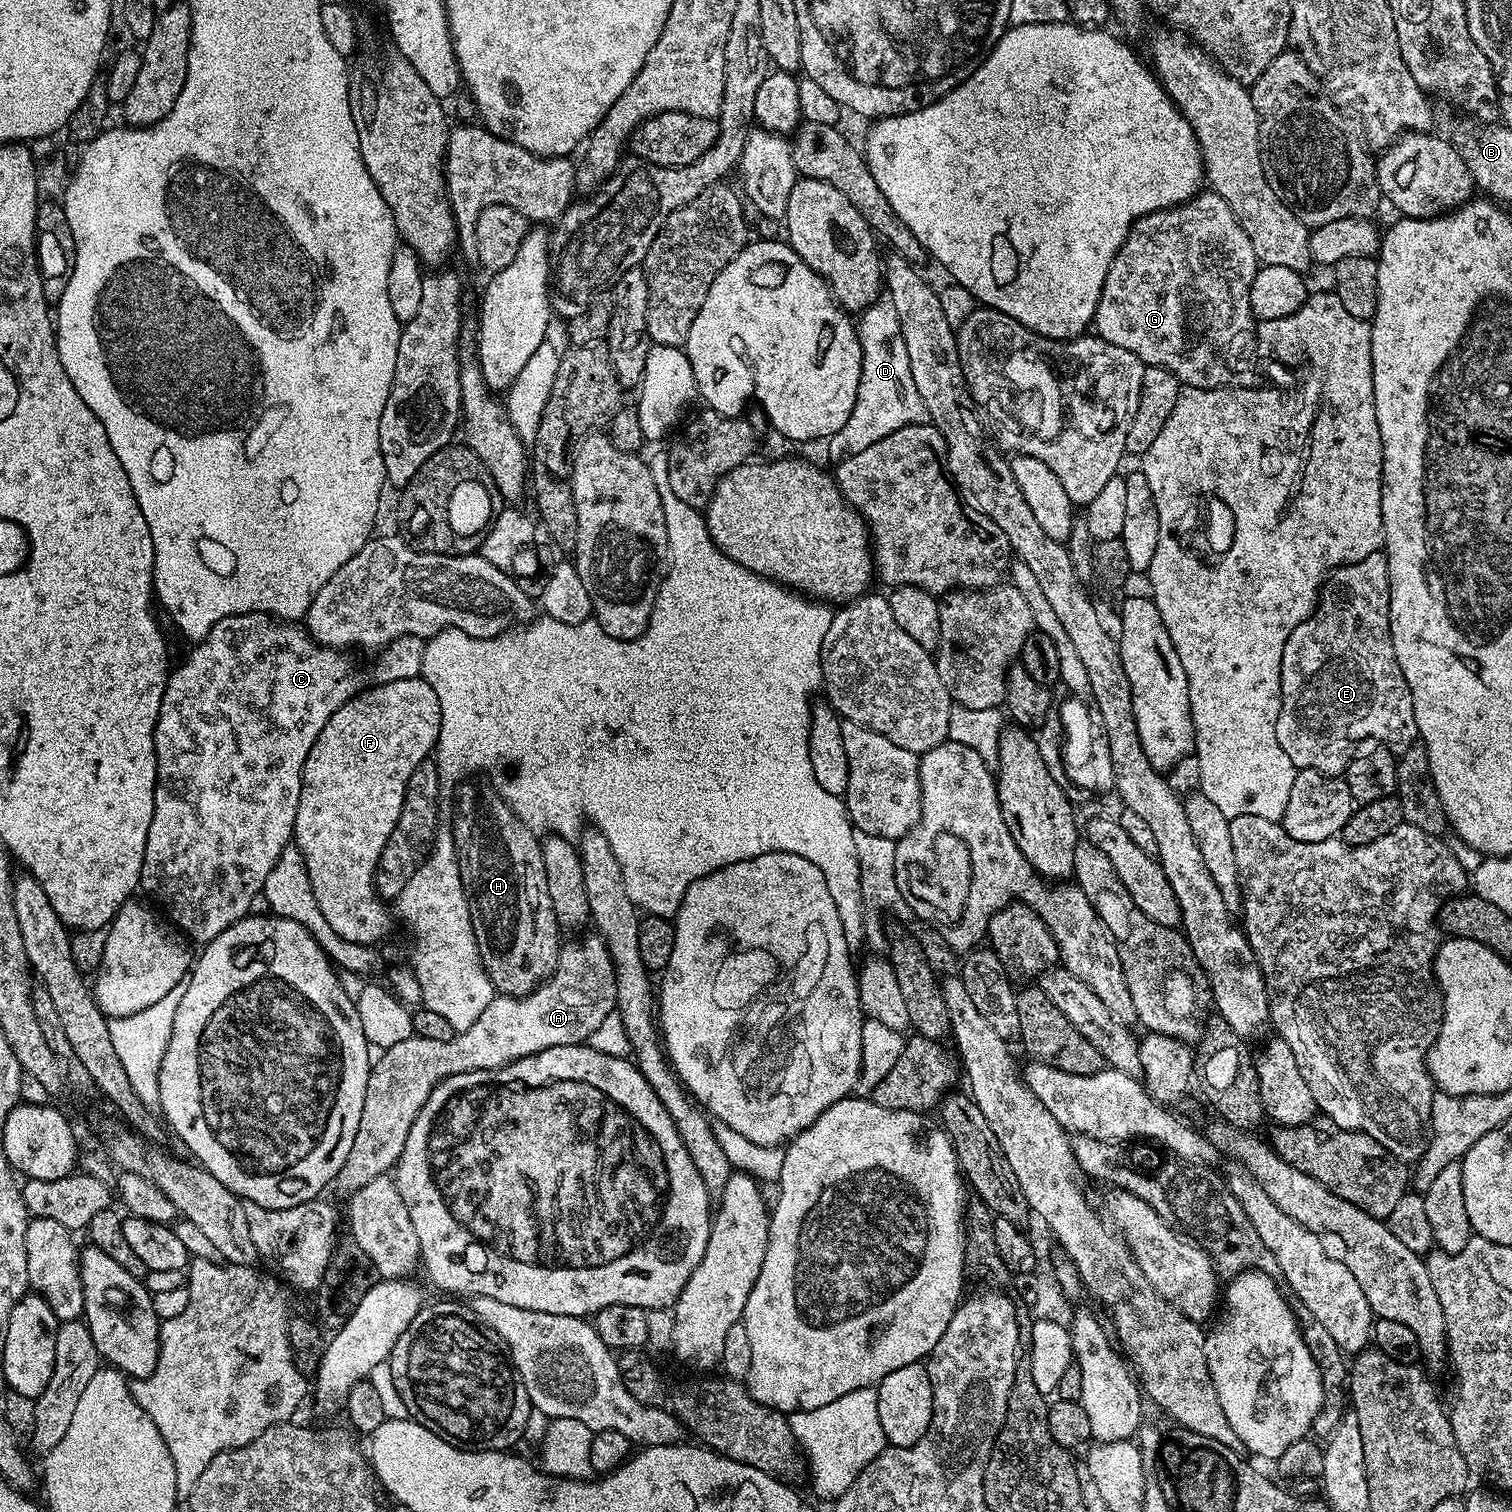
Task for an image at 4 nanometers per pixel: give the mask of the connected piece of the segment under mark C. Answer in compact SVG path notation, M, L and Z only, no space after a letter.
M251 612L241 616L222 618L206 634L206 638L195 645L196 648L180 665L168 673L166 690L162 694L162 706L158 710L154 730L154 750L156 751L156 785L154 786L154 818L150 818L150 830L146 834L146 850L142 862L140 888L148 891L164 907L163 915L189 941L197 940L200 946L209 944L222 930L234 926L234 922L249 915L250 901L254 894L263 892L266 877L274 870L274 862L284 848L293 843L296 831L298 802L304 785L304 768L308 755L322 734L322 726L336 713L347 700L361 691L362 683L356 677L352 664L343 651L326 648L316 643L303 627L285 622L266 612Z

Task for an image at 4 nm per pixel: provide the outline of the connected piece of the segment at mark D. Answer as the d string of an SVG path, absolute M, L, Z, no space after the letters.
M881 298L868 305L859 313L858 331L862 346L858 398L850 418L846 418L846 426L826 441L832 462L859 454L866 446L874 446L874 442L886 438L886 434L894 434L894 430L902 426L929 423L926 402L922 402L922 394L918 394L918 386L914 386L914 374L910 374L910 358L906 354L906 342L902 342L902 326L894 302Z

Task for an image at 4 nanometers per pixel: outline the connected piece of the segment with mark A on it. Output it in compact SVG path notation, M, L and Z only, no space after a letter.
M599 934L591 935L584 936L573 944L565 943L560 949L556 971L530 994L493 995L490 1006L482 1010L478 1022L474 1022L474 1026L470 1026L465 1032L452 1035L450 1042L434 1042L432 1038L414 1034L406 1038L406 1042L398 1042L395 1046L383 1049L380 1057L371 1065L366 1082L366 1102L362 1102L362 1118L358 1118L358 1134L354 1134L354 1146L350 1146L350 1154L342 1170L336 1175L334 1188L351 1194L366 1186L366 1182L374 1182L374 1178L389 1175L402 1154L402 1146L406 1146L406 1134L410 1134L410 1126L414 1118L418 1118L418 1110L422 1110L426 1098L430 1098L432 1088L447 1076L500 1068L512 1060L526 1058L554 1046L583 1044L589 1039L587 1036L594 1035L607 1022L608 1015L616 1012L616 975L612 955L608 953L604 940Z

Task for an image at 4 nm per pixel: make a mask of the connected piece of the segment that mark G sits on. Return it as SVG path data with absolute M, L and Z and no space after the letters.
M1201 190L1187 200L1185 204L1176 204L1173 208L1163 208L1151 212L1132 223L1128 237L1122 242L1114 262L1110 262L1110 270L1106 274L1106 282L1102 286L1100 301L1096 307L1094 321L1095 335L1102 337L1114 346L1122 346L1122 350L1130 350L1146 366L1170 370L1181 385L1189 388L1222 388L1233 383L1232 380L1248 364L1248 355L1256 352L1257 319L1250 310L1250 286L1254 282L1254 274L1258 261L1254 254L1254 246L1250 246L1250 238L1242 230L1232 207L1218 193L1211 190Z

